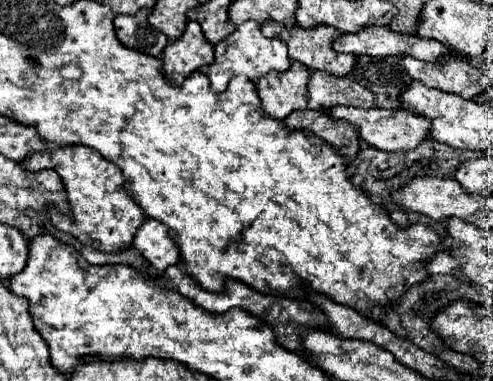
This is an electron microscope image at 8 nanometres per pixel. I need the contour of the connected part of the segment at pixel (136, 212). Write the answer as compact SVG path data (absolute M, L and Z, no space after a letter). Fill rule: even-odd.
M57 146L53 150L33 152L23 160L23 168L31 172L39 172L45 168L55 170L65 186L69 212L67 214L47 214L49 222L59 230L75 236L83 244L105 244L105 250L129 248L133 240L133 232L145 220L145 214L123 190L123 174L121 170L105 160L99 152L89 146ZM143 214L143 216L141 216Z

